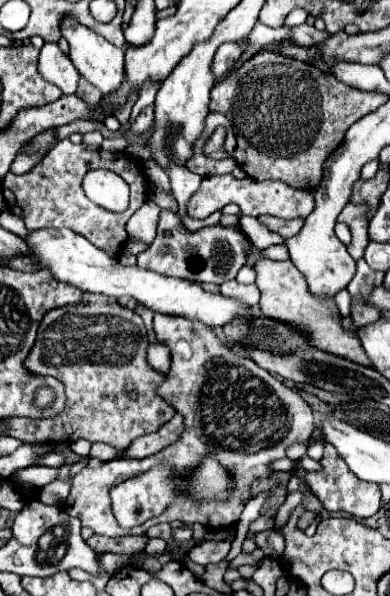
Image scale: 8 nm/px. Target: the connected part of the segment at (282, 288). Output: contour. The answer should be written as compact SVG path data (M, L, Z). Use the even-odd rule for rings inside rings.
M259 257L253 265L255 273L257 273L257 281L255 285L261 291L261 301L259 301L259 311L261 315L269 317L269 319L277 319L277 321L285 321L295 325L297 329L301 329L303 333L307 333L311 337L313 347L345 357L349 361L355 361L359 365L371 365L367 355L361 349L361 343L357 341L357 337L353 333L345 333L341 327L341 315L337 311L337 305L333 299L329 301L321 301L317 297L313 297L307 289L307 281L305 277L295 269L295 265L291 261L275 261L269 257Z

